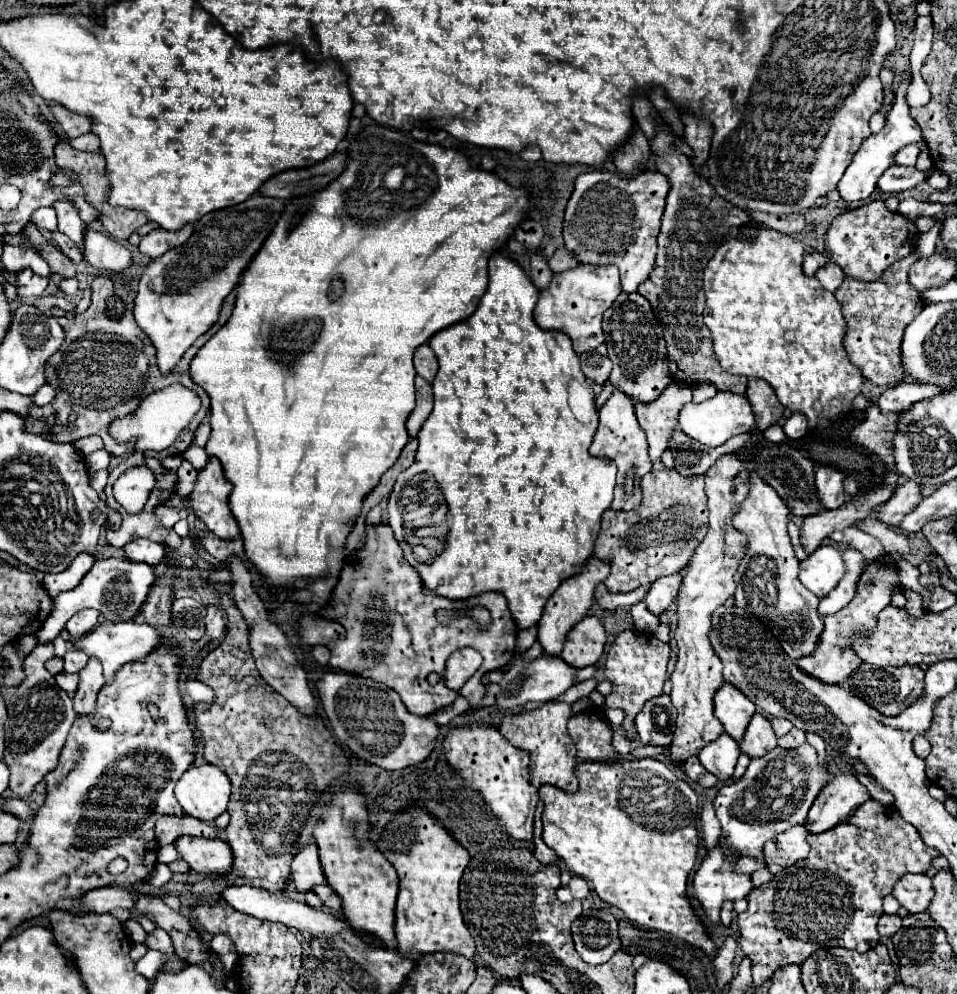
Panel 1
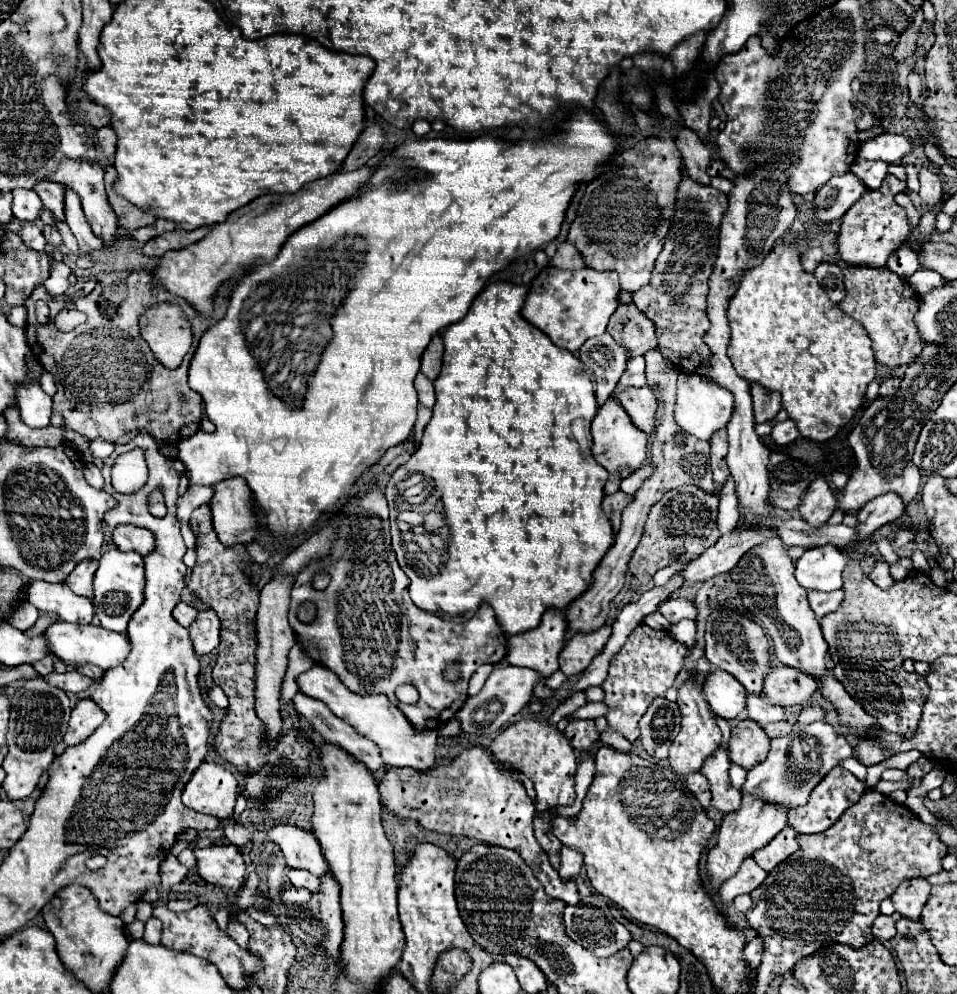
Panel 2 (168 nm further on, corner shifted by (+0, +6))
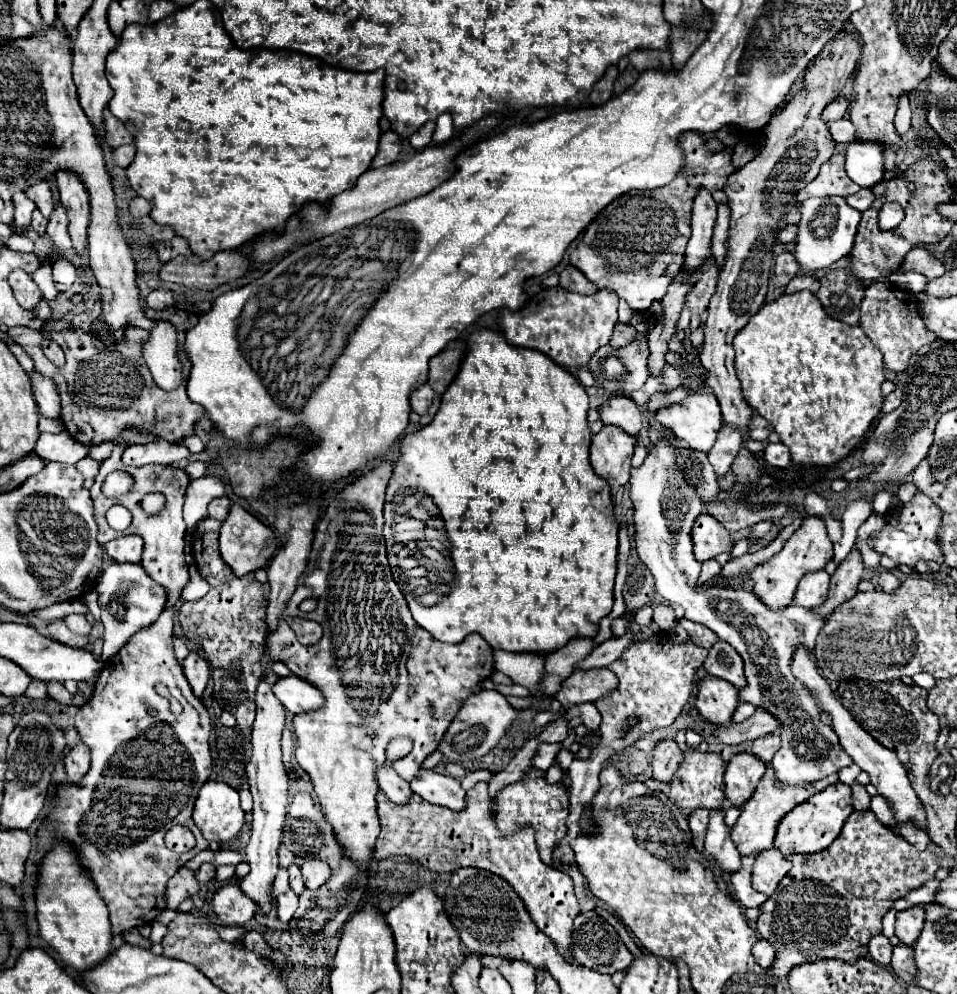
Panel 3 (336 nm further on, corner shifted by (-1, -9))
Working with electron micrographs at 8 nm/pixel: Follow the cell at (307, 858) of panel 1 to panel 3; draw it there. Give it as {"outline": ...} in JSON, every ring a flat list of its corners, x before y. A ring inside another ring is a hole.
{"outline":[[307,859,299,869,305,879,307,889,319,889,323,883,327,883,327,879,331,875,331,869,321,859]]}

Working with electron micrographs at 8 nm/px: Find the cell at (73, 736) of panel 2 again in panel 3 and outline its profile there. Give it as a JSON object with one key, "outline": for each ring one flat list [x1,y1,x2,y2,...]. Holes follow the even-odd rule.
{"outline":[[79,741,63,759,67,769,67,781,79,781,89,771,89,747]]}

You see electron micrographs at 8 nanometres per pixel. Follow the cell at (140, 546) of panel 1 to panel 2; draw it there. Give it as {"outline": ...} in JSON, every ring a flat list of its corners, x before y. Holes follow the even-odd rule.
{"outline":[[118,524,112,532,112,540,120,550,134,550,142,556,146,556,154,548,154,536,150,530,134,526,134,524]]}

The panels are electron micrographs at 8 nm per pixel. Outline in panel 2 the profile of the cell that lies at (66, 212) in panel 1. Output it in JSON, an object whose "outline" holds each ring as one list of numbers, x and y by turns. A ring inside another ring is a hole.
{"outline":[[42,180,36,184,34,192,40,196,42,204,52,210,52,214,56,218,64,220,64,188,62,188,62,184]]}

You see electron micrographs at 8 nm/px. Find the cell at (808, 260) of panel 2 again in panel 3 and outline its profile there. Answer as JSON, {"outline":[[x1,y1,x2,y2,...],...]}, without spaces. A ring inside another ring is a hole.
{"outline":[[797,275,789,281,789,285,785,287,785,293,795,293,795,291,801,291,801,289,809,289,809,291,817,291,819,289,819,281,811,275]]}

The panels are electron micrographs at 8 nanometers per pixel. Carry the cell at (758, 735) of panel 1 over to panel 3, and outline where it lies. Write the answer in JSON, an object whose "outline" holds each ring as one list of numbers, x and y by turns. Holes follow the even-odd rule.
{"outline":[[749,751,731,757,725,771,725,795,733,805,743,805,755,791,759,779,765,775,767,765]]}

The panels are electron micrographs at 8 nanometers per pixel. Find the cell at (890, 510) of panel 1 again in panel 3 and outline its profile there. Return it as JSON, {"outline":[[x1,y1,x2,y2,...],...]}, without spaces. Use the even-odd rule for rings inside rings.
{"outline":[[853,547,853,551,837,565,833,577,831,577,831,589,829,589,829,599,827,603,823,603,823,607,815,609,815,611,823,611,823,615,831,615,831,611,843,603,843,599,849,599,855,591,857,591,857,583,861,581,865,571,861,553,857,547]]}

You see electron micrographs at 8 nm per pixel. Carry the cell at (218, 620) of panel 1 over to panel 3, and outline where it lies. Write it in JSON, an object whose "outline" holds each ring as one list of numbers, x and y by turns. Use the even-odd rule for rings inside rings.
{"outline":[[191,651,183,661,183,673,187,675,187,681,191,683,195,695,201,697,209,677,211,677,211,667,209,667,209,661,205,659,203,651]]}

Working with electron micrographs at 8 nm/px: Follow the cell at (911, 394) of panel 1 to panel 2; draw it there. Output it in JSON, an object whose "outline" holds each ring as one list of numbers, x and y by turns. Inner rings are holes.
{"outline":[[896,376,884,378,884,382,882,382,882,386,880,386,880,396,890,396,890,394,894,394,894,392,898,390,898,386,900,386,900,378,896,378]]}

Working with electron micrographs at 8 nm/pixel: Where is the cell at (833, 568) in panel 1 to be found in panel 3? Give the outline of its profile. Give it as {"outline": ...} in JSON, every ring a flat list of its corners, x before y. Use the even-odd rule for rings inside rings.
{"outline":[[811,571,799,581,795,603,801,607,819,607,825,603,827,595,829,595,829,573]]}

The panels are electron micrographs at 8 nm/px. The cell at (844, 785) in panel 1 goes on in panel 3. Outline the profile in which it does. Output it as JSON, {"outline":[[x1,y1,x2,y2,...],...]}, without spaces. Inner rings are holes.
{"outline":[[835,783,829,785,827,789,823,789,821,793,813,795,811,799,807,799,803,805,795,807,793,811,789,811,783,821,777,827,777,835,775,835,775,847,783,853,783,855,791,855,791,853,817,853,827,849,835,837,841,833,843,823,847,821,847,817,853,813,853,803,851,803,851,787,845,783]]}

